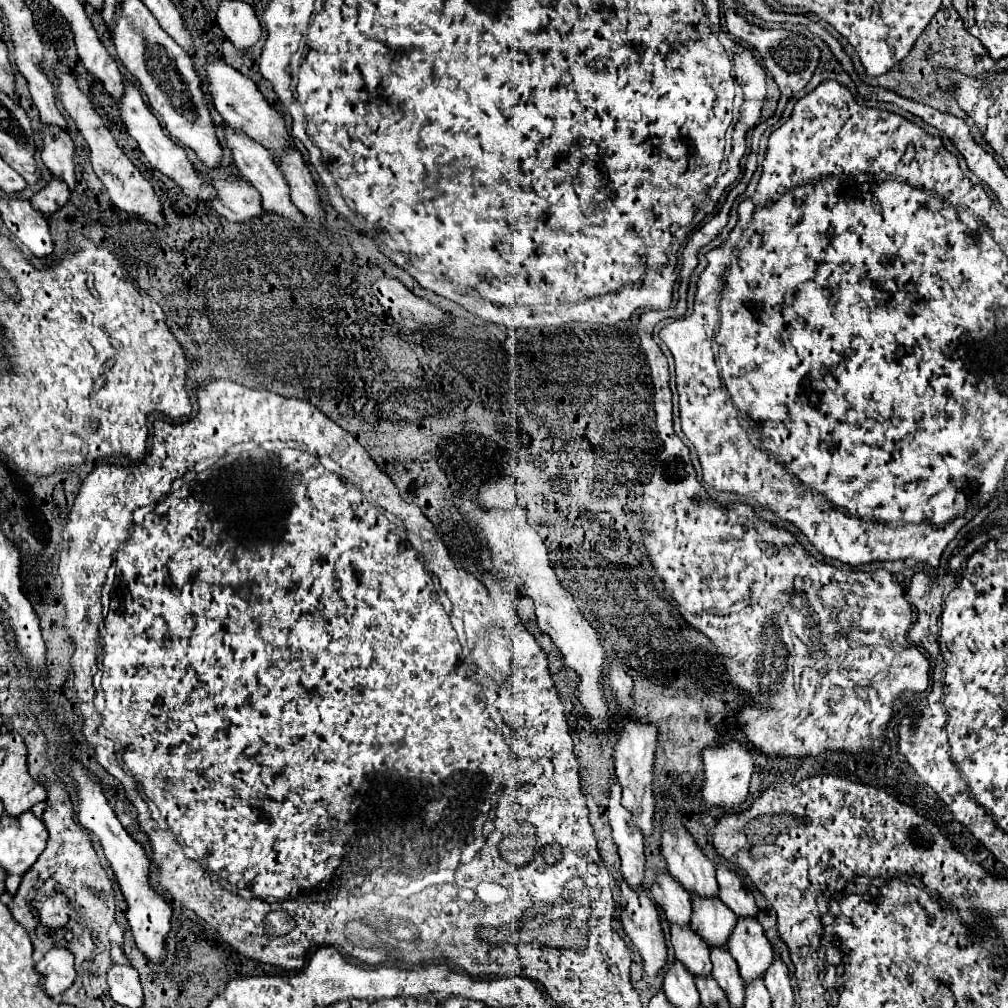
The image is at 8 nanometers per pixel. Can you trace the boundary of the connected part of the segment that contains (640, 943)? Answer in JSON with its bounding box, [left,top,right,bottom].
[621,881,667,977]

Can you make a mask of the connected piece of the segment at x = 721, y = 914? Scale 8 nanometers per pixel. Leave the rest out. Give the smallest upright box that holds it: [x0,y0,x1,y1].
[691,897,735,949]

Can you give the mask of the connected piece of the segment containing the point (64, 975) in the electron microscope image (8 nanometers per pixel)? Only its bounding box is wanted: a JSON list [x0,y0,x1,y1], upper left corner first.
[37,949,75,997]

